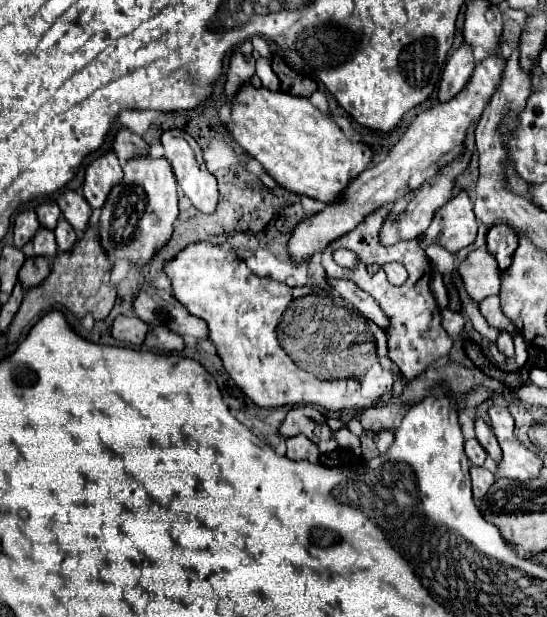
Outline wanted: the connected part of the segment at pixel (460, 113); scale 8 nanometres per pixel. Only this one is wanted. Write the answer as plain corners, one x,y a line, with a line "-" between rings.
500,55
484,59
472,73
472,79
462,89
460,95
456,95
448,103
440,103
430,107
428,111
416,115
416,119
410,123
406,133
400,137
400,141
392,147
388,157
370,169
366,169
360,177
356,177
348,189
344,191
342,199
334,205
326,205
318,215
298,223
294,229
294,235
288,243
288,251
294,261
308,261
312,255
322,251
330,241
336,237
342,237
344,233
352,231
362,219
372,213
374,209
382,205
394,203
398,197
406,195
408,191
424,185
432,175
440,171
442,165
450,163
454,157
462,153
462,143
466,137
466,131
470,125
478,123
484,107
488,105
490,97
500,85
500,75
504,71
504,61

